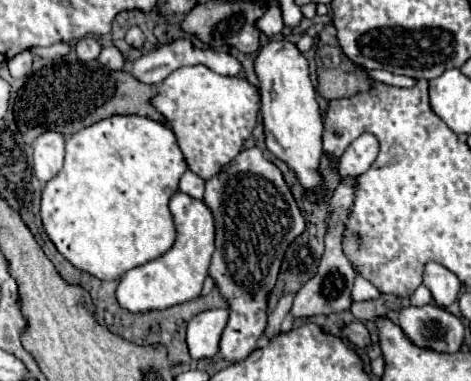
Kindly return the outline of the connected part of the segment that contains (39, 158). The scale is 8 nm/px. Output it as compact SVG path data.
M45 131L33 143L33 173L41 183L51 181L63 167L65 141L55 131Z

